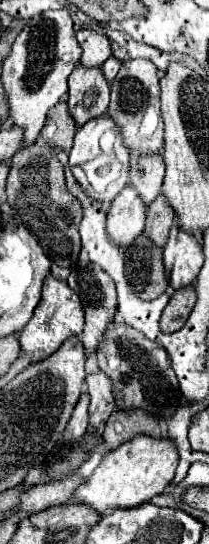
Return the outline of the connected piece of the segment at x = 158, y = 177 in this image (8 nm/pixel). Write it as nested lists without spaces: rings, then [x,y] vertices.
[[[145,154],[131,166],[131,184],[139,190],[145,204],[151,204],[161,192],[165,166],[161,154]]]

